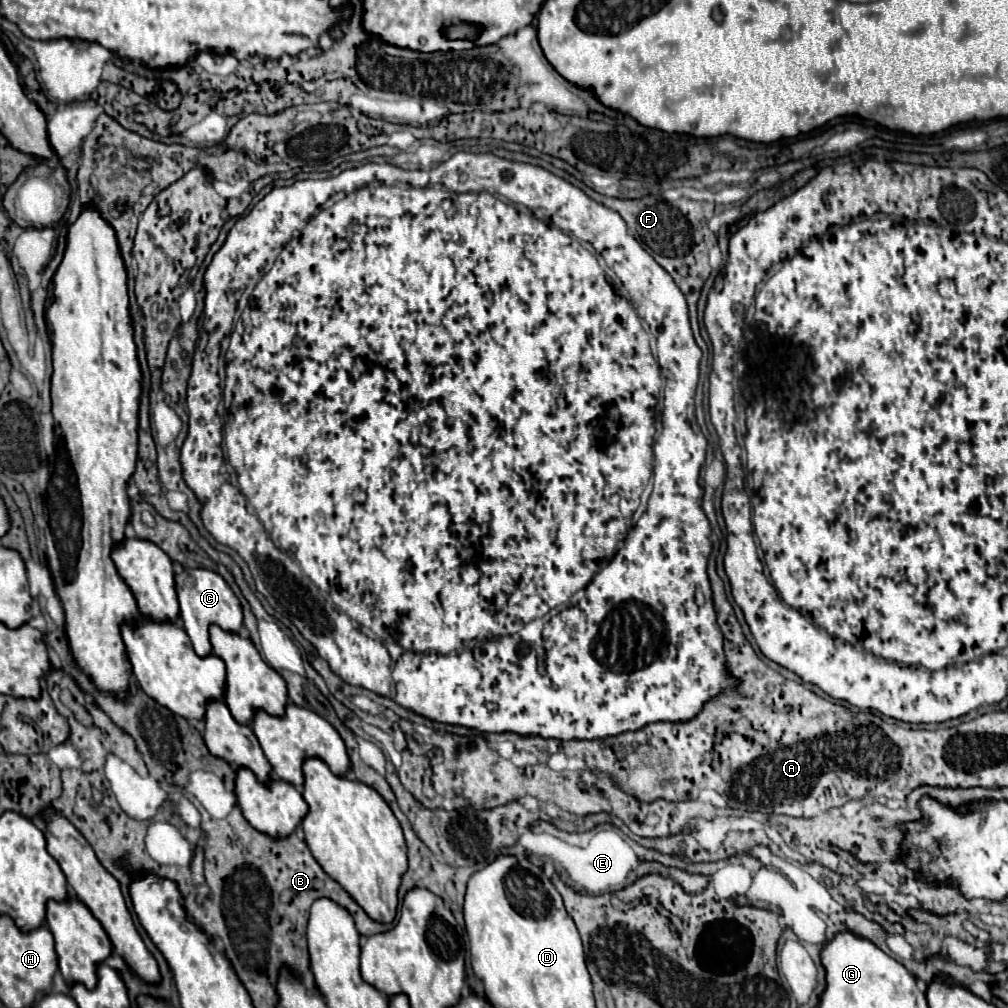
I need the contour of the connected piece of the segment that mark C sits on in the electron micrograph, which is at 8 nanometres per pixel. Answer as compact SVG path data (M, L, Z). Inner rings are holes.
M184 569L182 573L178 573L174 577L176 581L176 593L178 593L178 603L180 603L180 619L182 619L182 627L184 631L190 635L190 641L194 645L194 651L198 651L198 655L208 655L212 653L212 645L208 639L208 627L212 623L220 625L224 631L238 631L242 627L242 607L240 601L236 599L236 595L232 593L232 589L228 587L228 583L210 569Z

